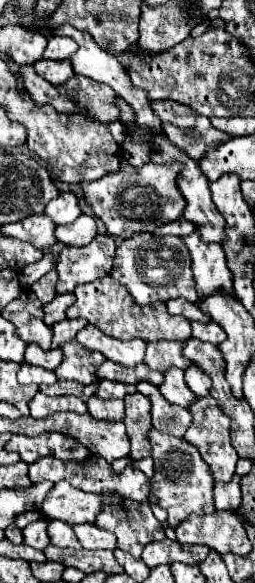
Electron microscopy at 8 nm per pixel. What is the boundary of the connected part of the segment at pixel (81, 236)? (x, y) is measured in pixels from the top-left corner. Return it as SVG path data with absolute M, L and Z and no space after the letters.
M80 215L74 223L56 227L56 239L70 247L84 247L94 239L94 235L96 235L96 221L90 215Z

